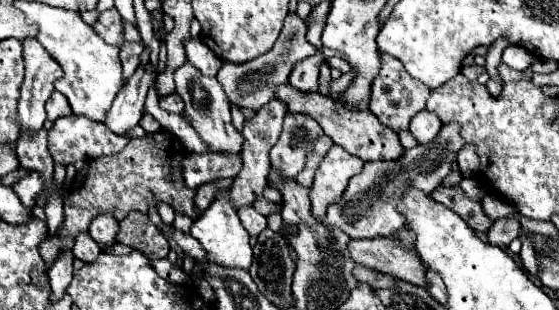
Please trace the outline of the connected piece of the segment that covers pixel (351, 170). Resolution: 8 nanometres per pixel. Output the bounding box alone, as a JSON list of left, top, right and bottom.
[312,146,364,218]

